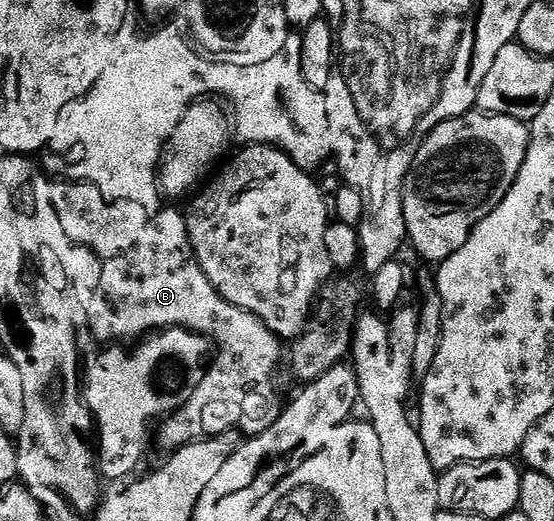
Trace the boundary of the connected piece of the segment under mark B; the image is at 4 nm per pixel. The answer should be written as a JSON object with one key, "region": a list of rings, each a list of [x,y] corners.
{"region":[[[58,199],[58,205],[58,218],[70,241],[81,247],[89,247],[102,261],[102,285],[99,289],[103,303],[102,317],[94,321],[94,328],[99,332],[100,338],[127,338],[128,335],[135,335],[140,341],[169,327],[183,327],[186,331],[205,335],[214,344],[215,350],[216,347],[220,350],[217,355],[215,352],[208,370],[204,372],[202,385],[198,385],[194,397],[190,397],[181,411],[168,416],[155,428],[155,446],[157,443],[164,453],[171,453],[197,439],[213,433],[224,433],[227,427],[238,426],[244,418],[244,427],[248,433],[257,430],[256,419],[271,420],[274,415],[272,402],[276,399],[276,383],[272,378],[275,377],[276,366],[280,363],[281,336],[267,327],[254,313],[230,305],[230,301],[222,298],[214,285],[210,285],[190,245],[184,215],[181,212],[164,211],[165,209],[157,210],[151,215],[142,209],[142,205],[114,201],[114,217],[98,217],[98,205],[92,203],[73,205],[68,199]]]}

